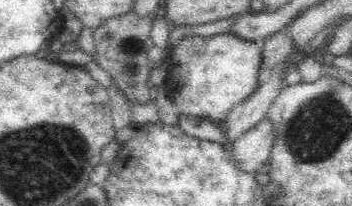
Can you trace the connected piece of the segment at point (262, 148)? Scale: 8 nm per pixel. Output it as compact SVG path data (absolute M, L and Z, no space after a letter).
M266 118L240 136L229 151L243 171L255 174L261 171L263 163L270 160L273 143L273 124Z

